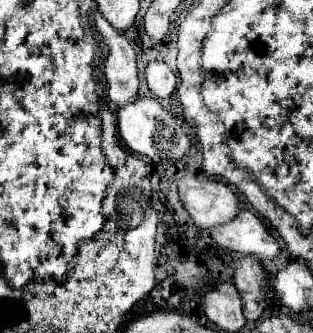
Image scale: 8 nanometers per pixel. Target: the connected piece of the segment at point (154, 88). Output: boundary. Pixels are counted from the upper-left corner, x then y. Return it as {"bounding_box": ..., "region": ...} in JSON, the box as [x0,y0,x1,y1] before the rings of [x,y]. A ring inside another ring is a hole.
{"bounding_box":[145,60,177,98],"region":[[[151,60],[145,66],[145,80],[149,90],[159,96],[159,98],[167,98],[175,92],[175,84],[177,84],[177,76],[173,74],[173,70],[161,62],[161,60]]]}

